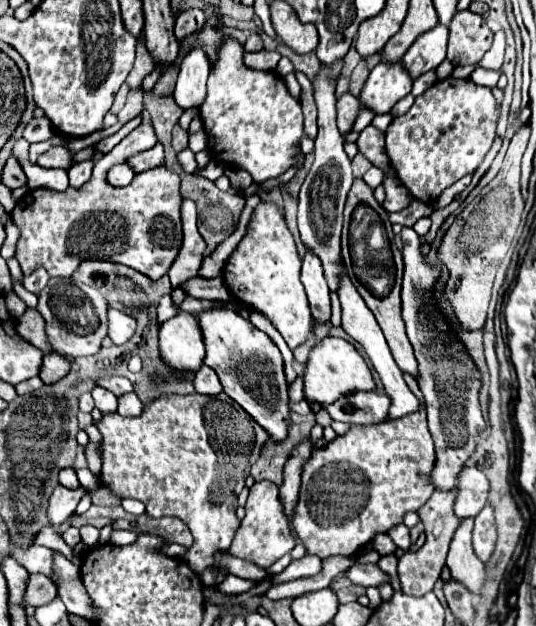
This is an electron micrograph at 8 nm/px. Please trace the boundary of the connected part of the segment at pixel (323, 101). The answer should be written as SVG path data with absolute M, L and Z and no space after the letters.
M337 62L337 66L331 68L321 68L321 74L315 78L313 88L315 88L315 102L319 110L319 134L315 138L315 162L301 184L299 190L299 210L297 210L297 220L299 220L299 232L301 232L301 242L317 254L317 258L323 264L323 274L329 284L331 292L339 290L341 282L341 226L343 226L343 206L347 192L353 184L353 174L351 174L351 160L343 150L343 136L337 130L335 124L335 78L341 72L343 62Z

